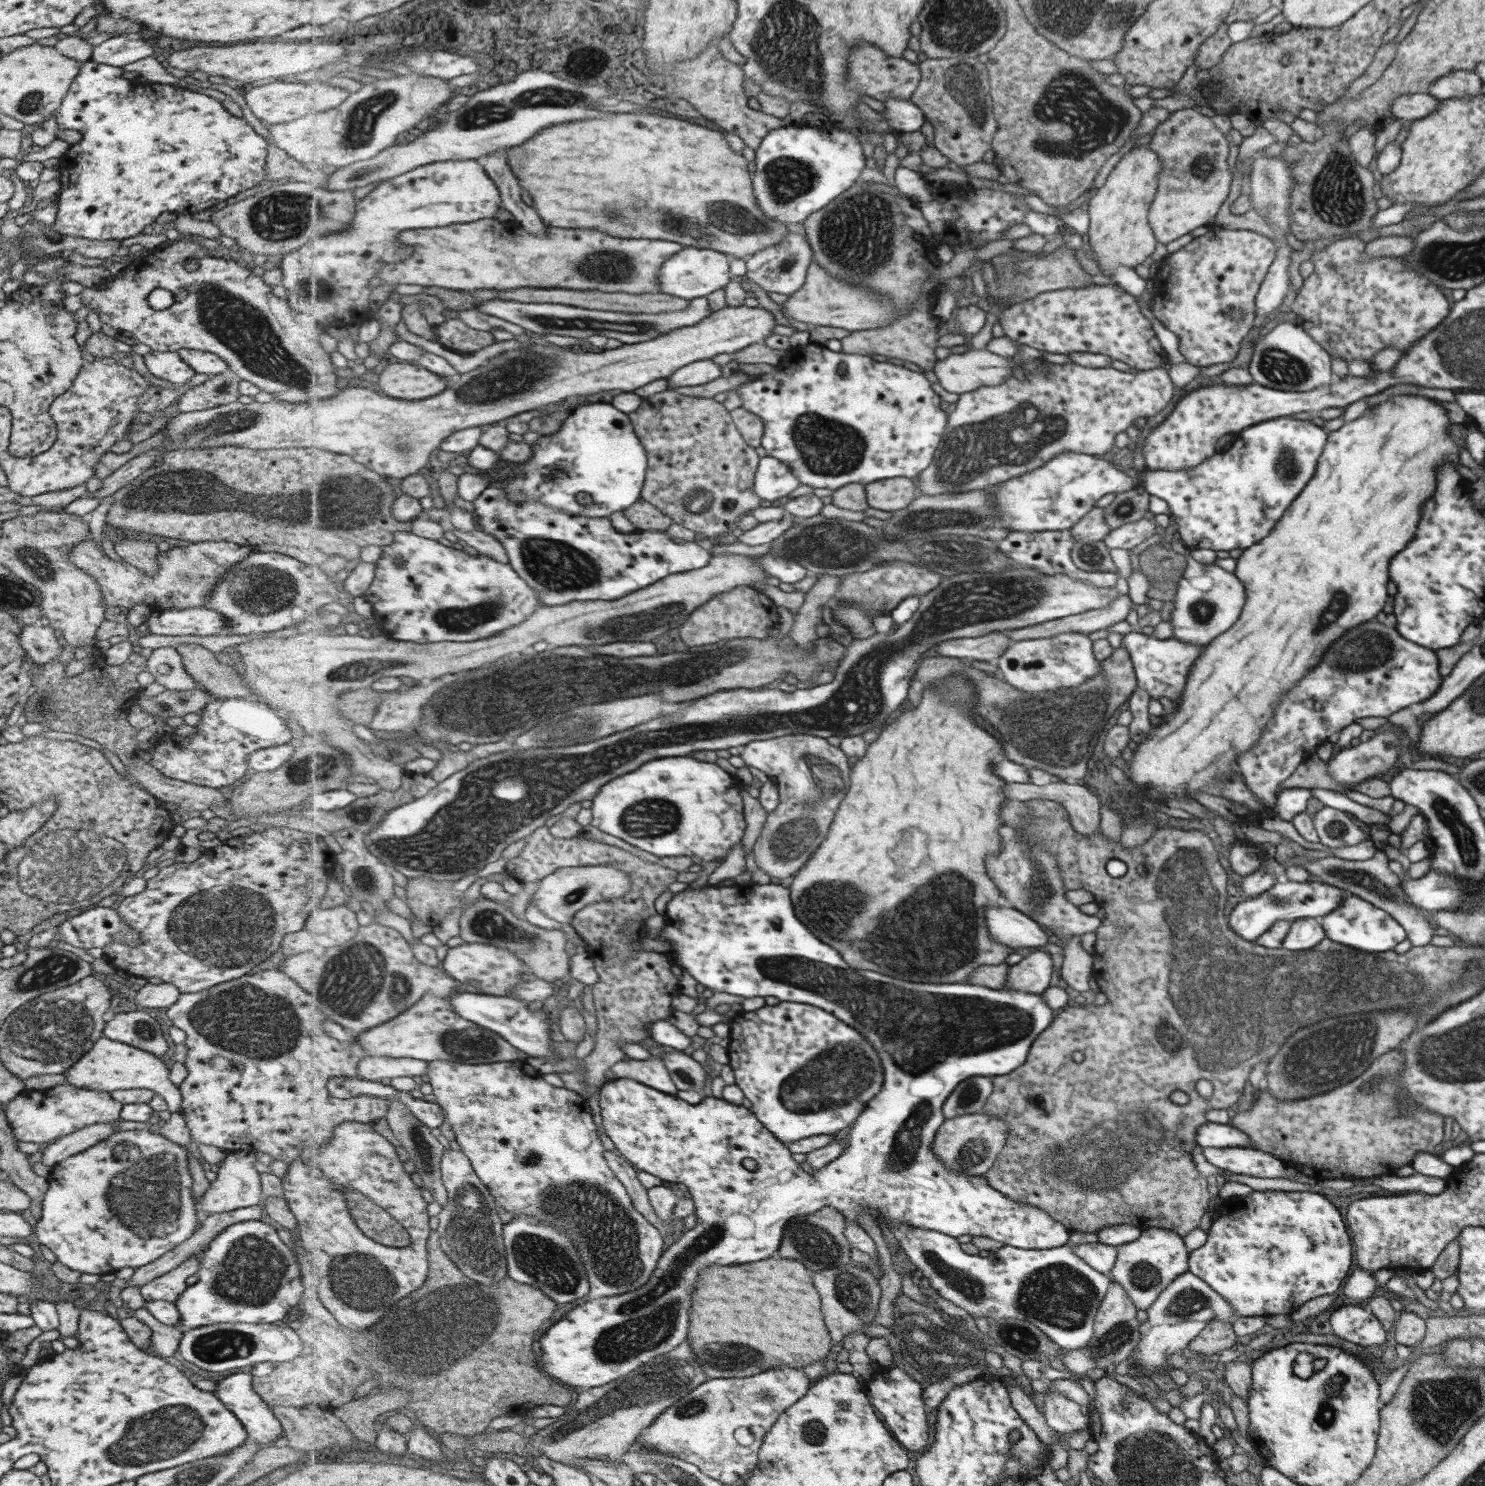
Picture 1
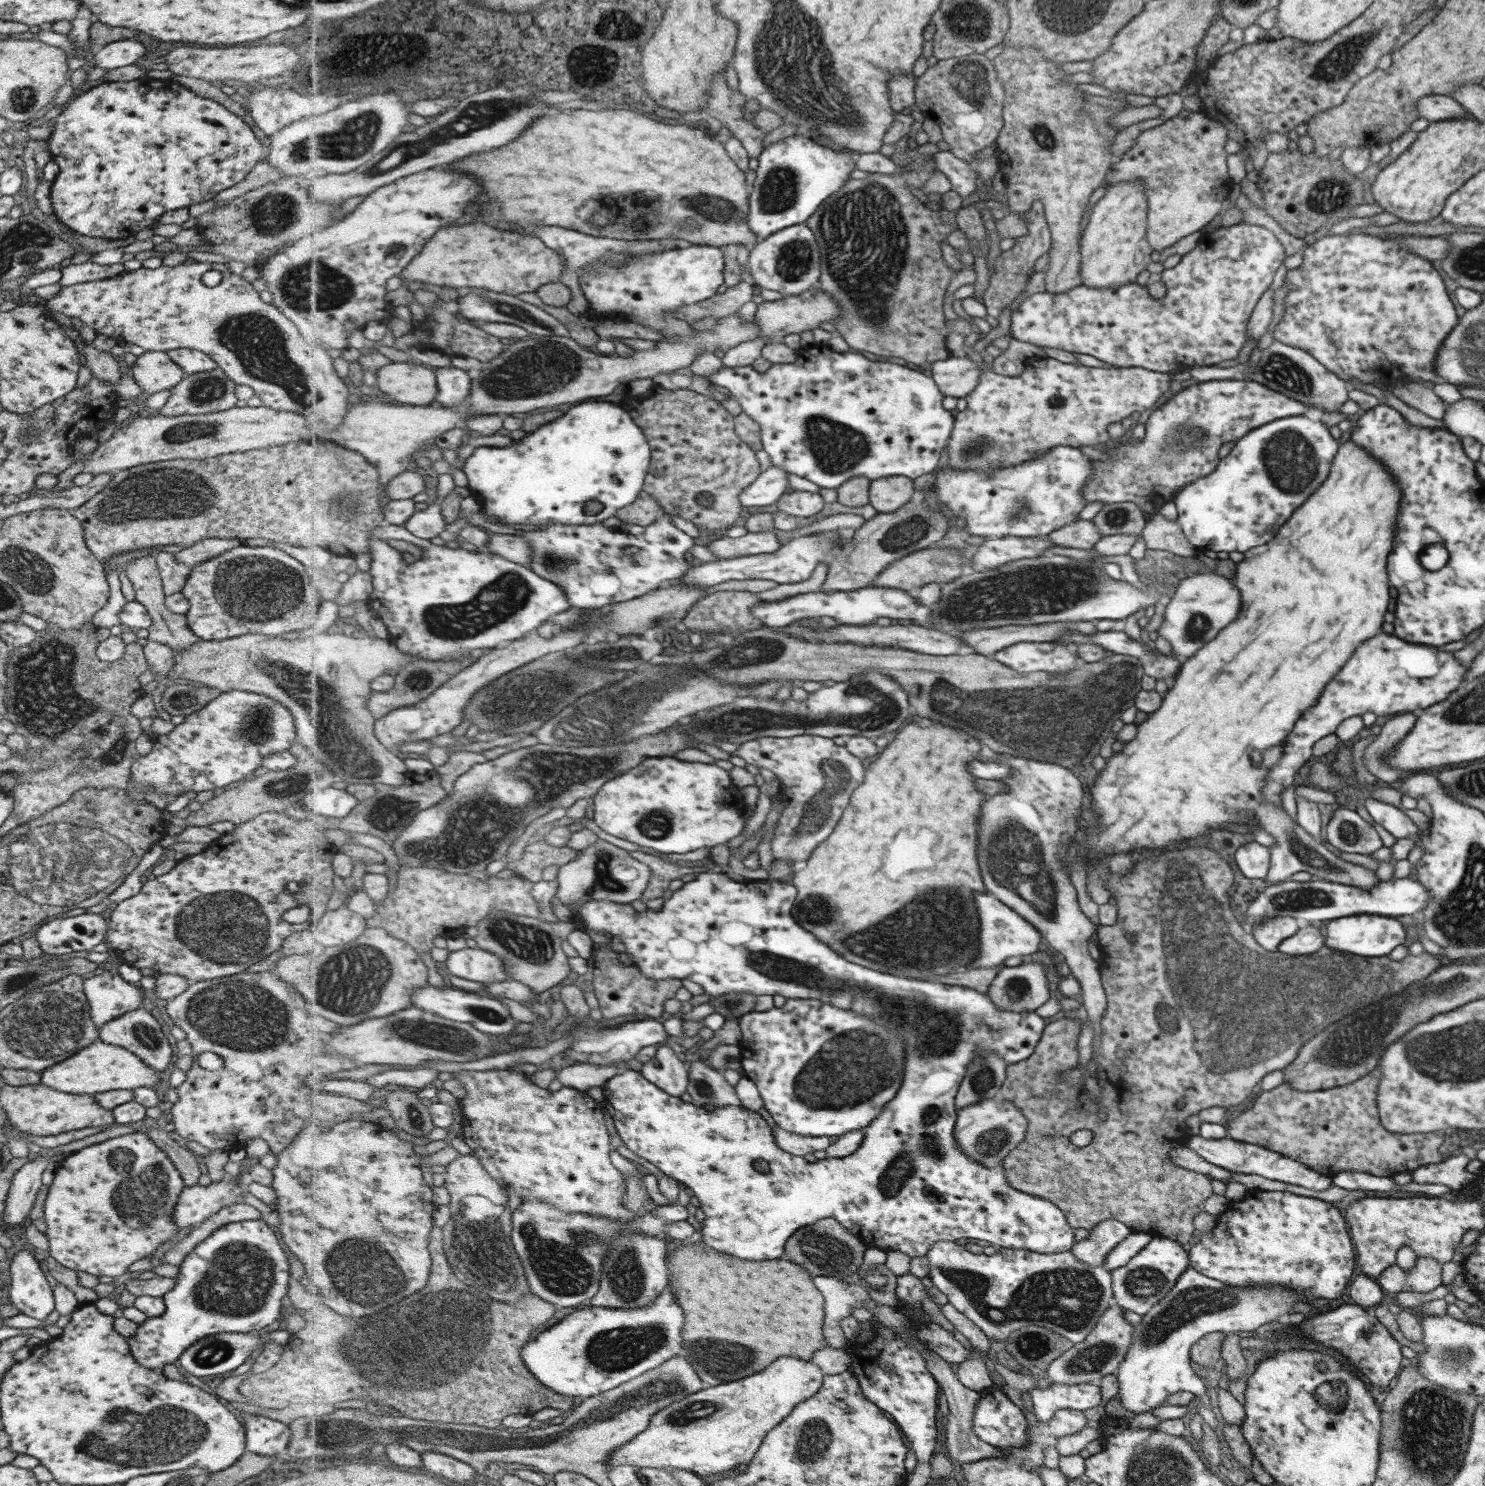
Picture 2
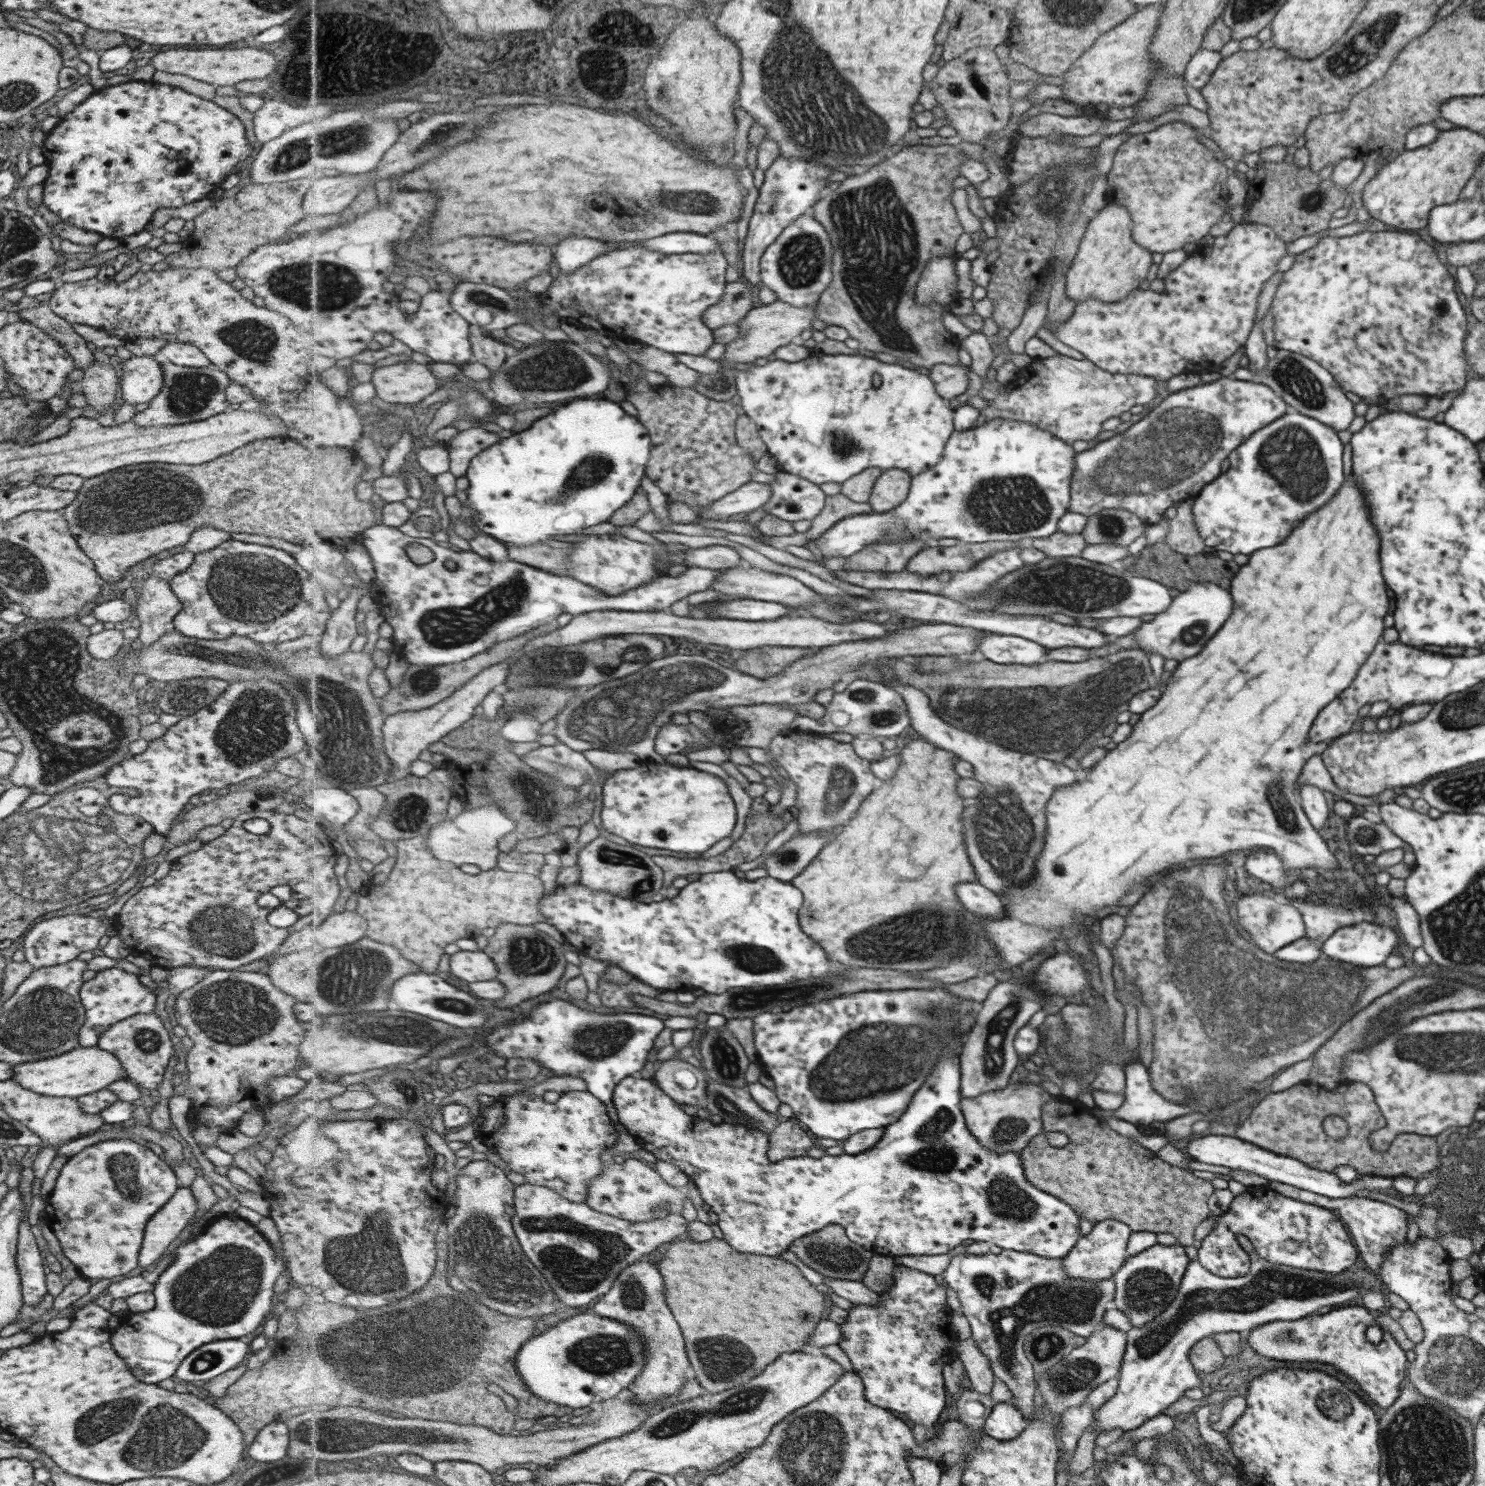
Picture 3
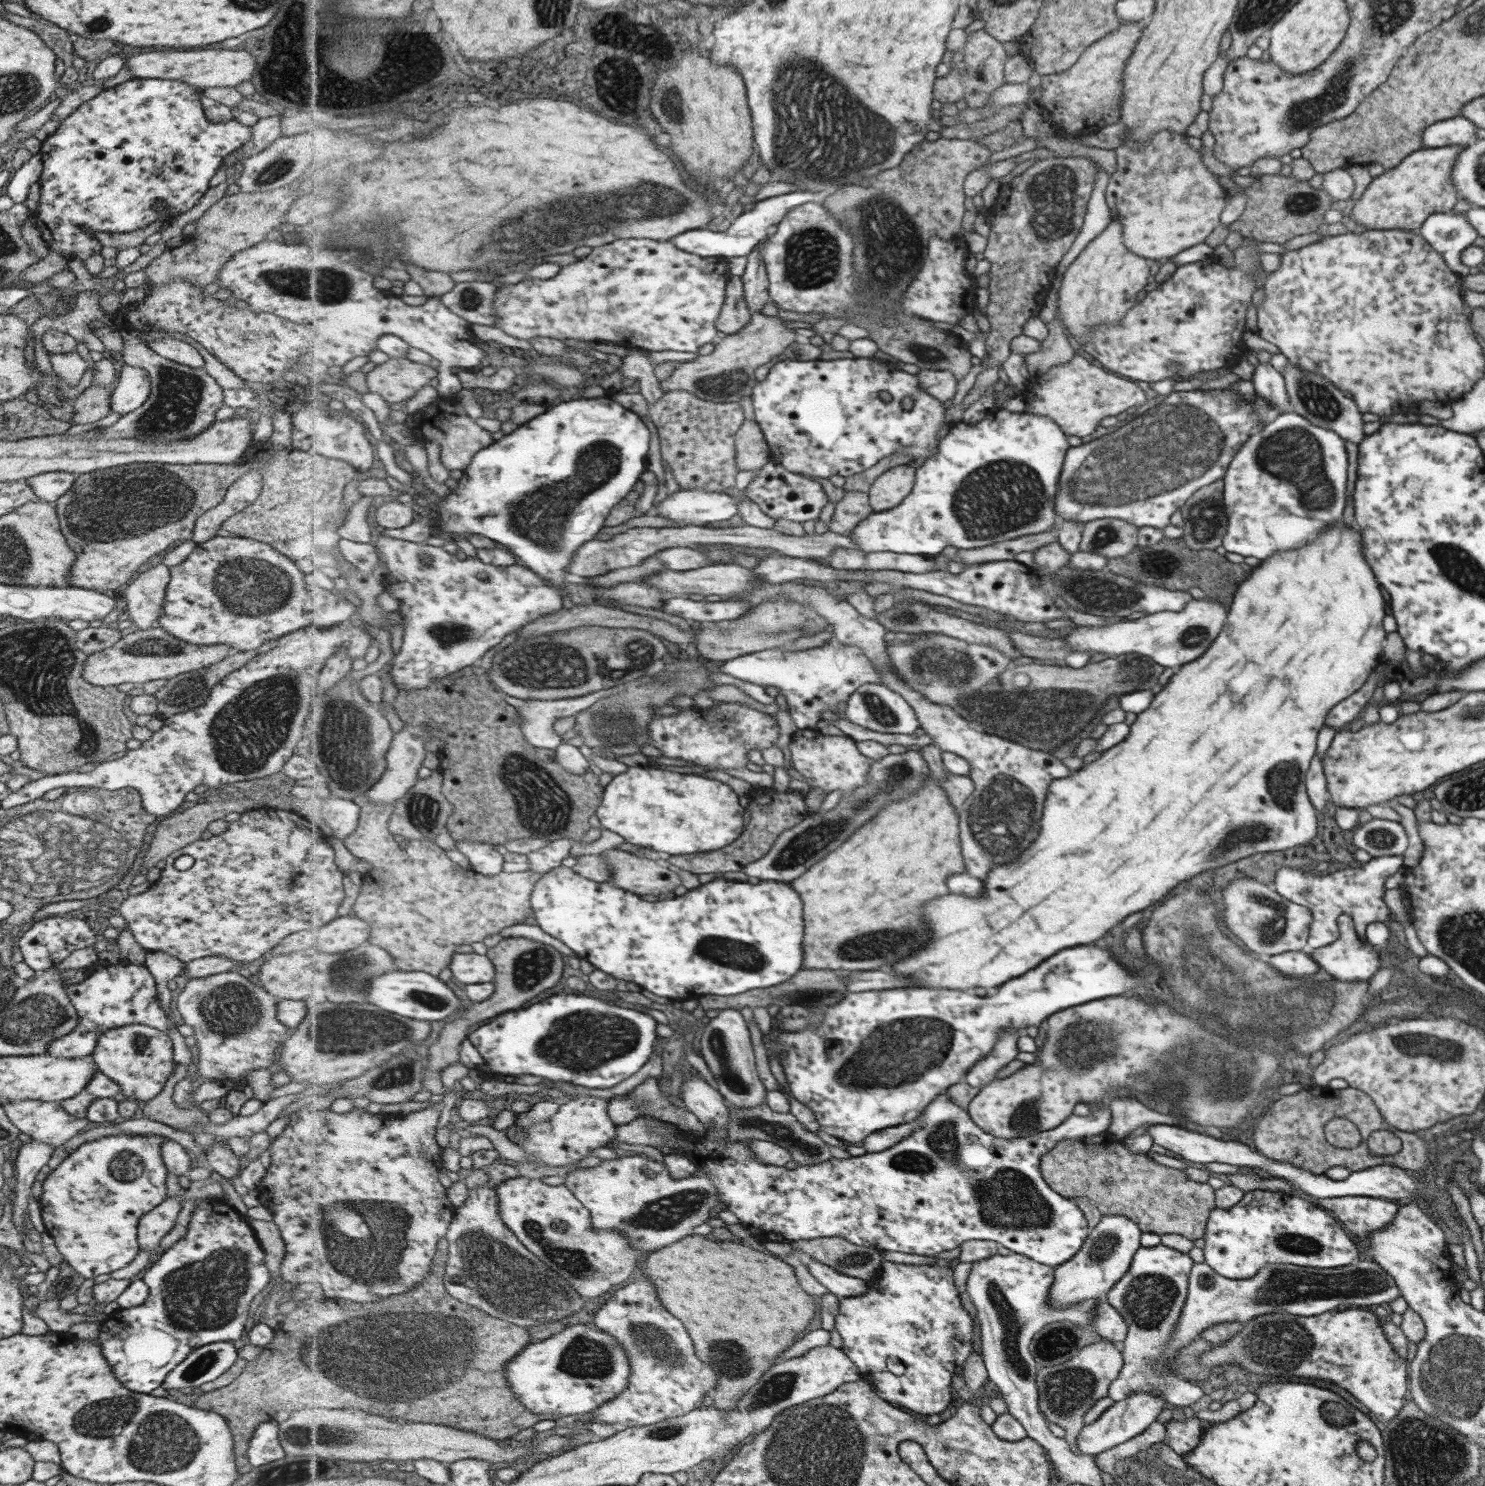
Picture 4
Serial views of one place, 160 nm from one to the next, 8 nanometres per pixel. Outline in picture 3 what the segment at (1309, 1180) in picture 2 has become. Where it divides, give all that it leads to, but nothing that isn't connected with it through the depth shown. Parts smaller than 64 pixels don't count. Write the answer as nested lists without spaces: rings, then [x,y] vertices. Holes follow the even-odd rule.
[[[1226,1131],[1190,1140],[1186,1148],[1190,1158],[1194,1161],[1214,1166],[1223,1166],[1231,1170],[1246,1170],[1267,1178],[1272,1186],[1274,1184],[1278,1186],[1281,1183],[1290,1184],[1290,1186],[1300,1188],[1300,1190],[1310,1190],[1314,1194],[1328,1196],[1328,1198],[1348,1198],[1348,1196],[1354,1196],[1358,1192],[1364,1192],[1364,1190],[1366,1192],[1374,1192],[1374,1190],[1390,1190],[1393,1187],[1393,1177],[1369,1174],[1360,1175],[1357,1181],[1354,1181],[1354,1184],[1348,1184],[1333,1171],[1322,1172],[1322,1170],[1314,1169],[1294,1157],[1272,1153],[1268,1149],[1262,1149],[1260,1145],[1240,1140],[1238,1137],[1232,1136],[1230,1132],[1226,1134]]]

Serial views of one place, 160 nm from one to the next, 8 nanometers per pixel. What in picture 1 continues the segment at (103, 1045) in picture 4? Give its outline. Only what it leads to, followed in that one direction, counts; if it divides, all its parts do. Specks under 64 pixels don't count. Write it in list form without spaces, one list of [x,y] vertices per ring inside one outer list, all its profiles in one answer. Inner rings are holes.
[[[122,1012],[110,1016],[103,1036],[109,1040],[128,1044],[142,1051],[162,1057],[168,1051],[160,1024],[148,1012]]]

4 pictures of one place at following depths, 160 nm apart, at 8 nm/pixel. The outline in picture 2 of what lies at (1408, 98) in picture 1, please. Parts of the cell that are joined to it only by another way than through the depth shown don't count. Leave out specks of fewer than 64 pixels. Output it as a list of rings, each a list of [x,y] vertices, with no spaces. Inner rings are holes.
[[[1422,95],[1417,102],[1418,114],[1429,122],[1462,119],[1469,112],[1450,95]]]

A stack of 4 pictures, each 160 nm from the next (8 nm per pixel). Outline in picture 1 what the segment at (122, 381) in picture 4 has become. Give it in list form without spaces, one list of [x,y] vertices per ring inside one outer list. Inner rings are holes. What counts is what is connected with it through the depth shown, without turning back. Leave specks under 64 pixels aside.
[[[151,351],[143,358],[148,370],[154,376],[168,380],[177,386],[189,381],[195,375],[191,366],[186,364],[176,352]]]

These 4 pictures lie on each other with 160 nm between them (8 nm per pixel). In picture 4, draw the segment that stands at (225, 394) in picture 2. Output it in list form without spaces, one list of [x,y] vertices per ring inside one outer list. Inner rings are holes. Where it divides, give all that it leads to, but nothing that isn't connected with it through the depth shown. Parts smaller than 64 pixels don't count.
[[[118,325],[124,339],[121,360],[128,366],[143,368],[150,376],[151,393],[147,401],[136,410],[122,415],[115,424],[101,430],[101,438],[135,438],[142,442],[182,440],[198,436],[215,420],[215,412],[222,407],[223,389],[204,368],[189,366],[168,360],[156,354],[140,341],[139,330],[126,329]]]

